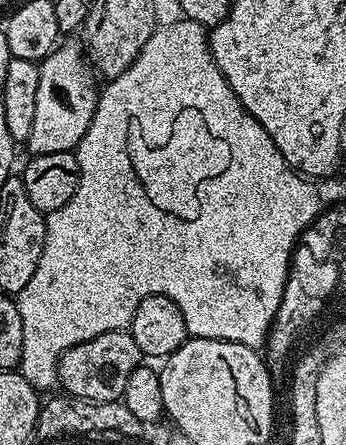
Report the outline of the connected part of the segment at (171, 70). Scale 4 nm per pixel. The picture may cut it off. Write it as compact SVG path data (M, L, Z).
M187 18L177 21L170 22L167 26L159 25L144 44L144 48L140 49L140 54L131 66L122 75L109 79L105 83L106 87L101 87L92 124L88 124L88 132L76 148L80 164L80 184L72 200L68 200L64 208L56 208L45 215L44 252L40 252L40 264L36 264L36 272L32 272L32 280L28 280L28 284L24 284L24 288L16 296L20 324L24 328L20 373L39 392L55 389L58 360L65 350L76 344L84 344L84 340L92 340L92 336L100 336L109 330L126 330L132 316L136 316L136 308L140 308L140 300L157 294L168 296L168 300L172 300L176 308L180 308L189 337L215 338L255 348L265 347L266 338L270 335L270 325L284 296L286 279L292 274L290 253L293 252L294 245L299 245L304 231L324 209L322 198L314 187L317 185L286 163L276 144L272 144L272 136L268 136L268 132L260 128L257 120L242 107L228 80L224 80L210 51L207 27Z

